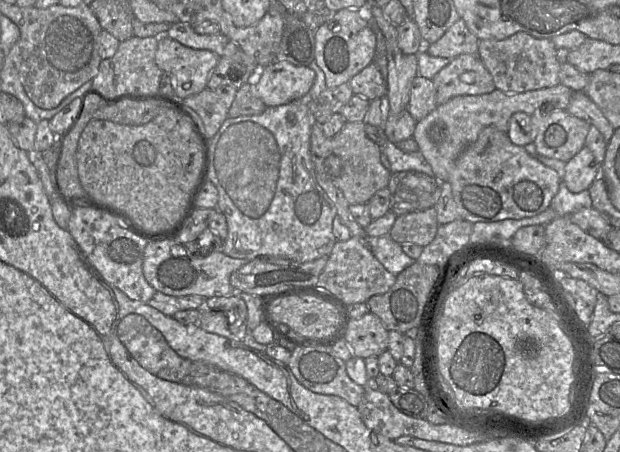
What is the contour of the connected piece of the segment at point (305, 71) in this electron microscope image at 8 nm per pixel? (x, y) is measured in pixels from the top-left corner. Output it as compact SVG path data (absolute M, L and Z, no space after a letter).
M273 62L259 69L254 88L263 103L273 107L305 97L314 80L315 72L308 66Z

